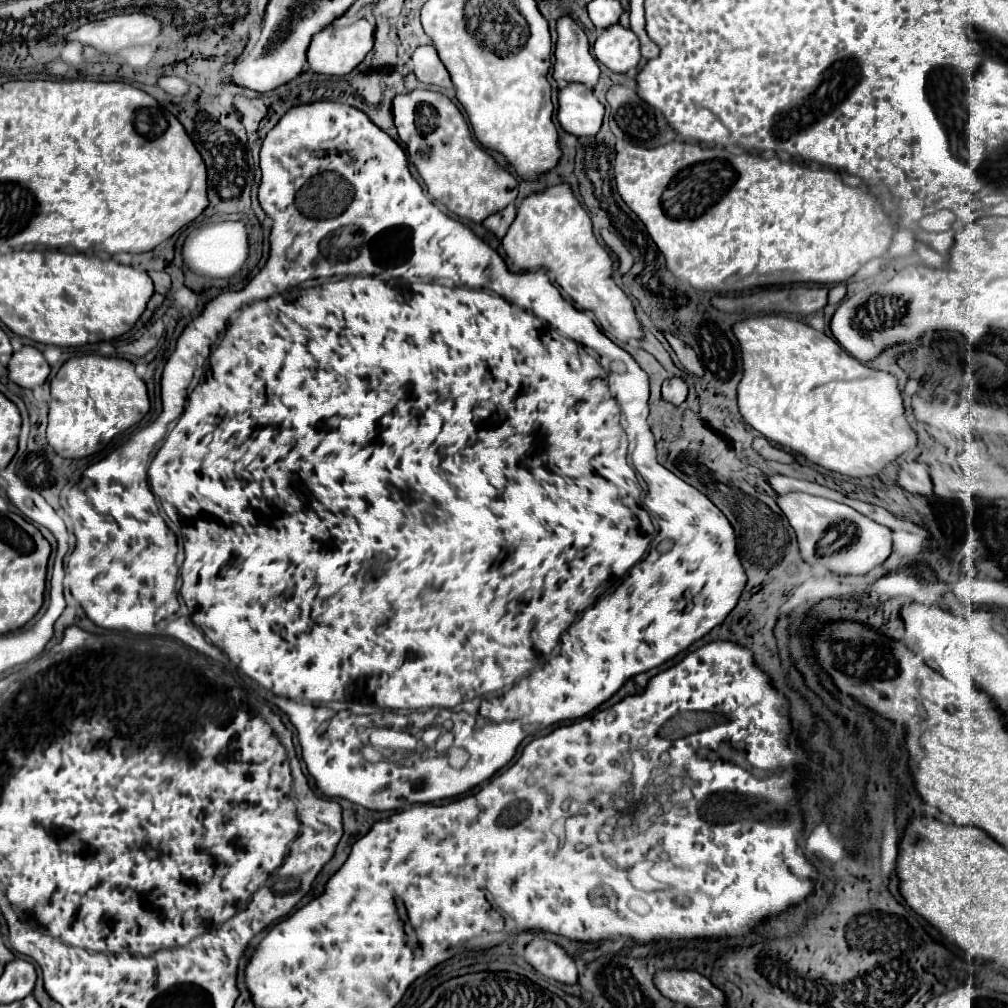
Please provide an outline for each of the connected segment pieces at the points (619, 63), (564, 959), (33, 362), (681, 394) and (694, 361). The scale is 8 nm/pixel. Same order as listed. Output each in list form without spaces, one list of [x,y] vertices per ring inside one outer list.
[[[621,23],[601,31],[593,45],[593,53],[615,73],[627,73],[629,69],[635,69],[641,59],[637,35],[633,35],[633,31],[625,29]]]
[[[535,937],[523,951],[523,957],[537,973],[541,973],[547,979],[553,979],[565,985],[575,985],[579,979],[575,961],[553,941]]]
[[[25,345],[17,353],[13,353],[9,361],[9,379],[23,389],[35,389],[43,385],[51,373],[49,363],[37,347]]]
[[[667,379],[663,383],[663,399],[673,403],[673,405],[681,405],[687,399],[687,383],[683,379]]]
[[[665,333],[665,337],[667,337],[669,345],[673,347],[673,351],[677,353],[681,365],[683,365],[689,373],[693,373],[693,375],[697,375],[697,377],[703,377],[705,369],[703,369],[703,365],[701,365],[701,361],[699,361],[697,353],[695,353],[687,343],[681,343],[681,339],[677,339],[677,337],[669,335],[669,333]]]

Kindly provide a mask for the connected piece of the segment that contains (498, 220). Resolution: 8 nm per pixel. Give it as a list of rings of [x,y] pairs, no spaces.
[[[511,203],[511,205],[507,205],[505,209],[489,215],[489,217],[483,221],[483,225],[501,239],[501,235],[505,235],[505,231],[509,229],[509,223],[513,223],[513,219],[515,219],[515,205]]]

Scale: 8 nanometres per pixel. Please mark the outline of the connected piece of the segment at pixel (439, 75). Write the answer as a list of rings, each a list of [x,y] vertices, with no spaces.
[[[421,45],[413,53],[413,63],[415,63],[415,75],[419,81],[435,87],[451,87],[451,77],[445,65],[441,63],[437,51],[433,45]]]

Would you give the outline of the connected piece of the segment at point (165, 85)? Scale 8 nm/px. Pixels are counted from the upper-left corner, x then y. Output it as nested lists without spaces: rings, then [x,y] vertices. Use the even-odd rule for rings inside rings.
[[[159,77],[157,85],[159,85],[163,91],[167,91],[169,95],[183,95],[185,89],[189,87],[183,79],[177,79],[177,77]]]

